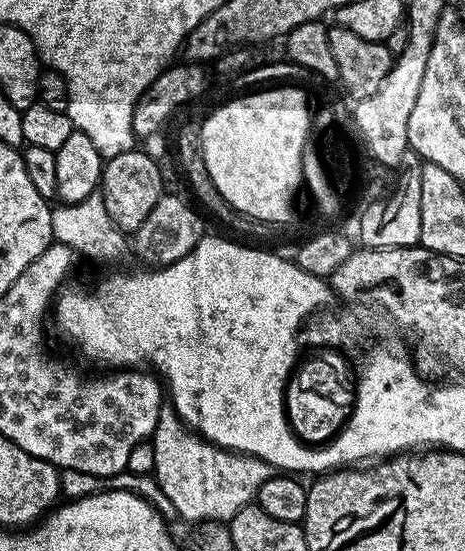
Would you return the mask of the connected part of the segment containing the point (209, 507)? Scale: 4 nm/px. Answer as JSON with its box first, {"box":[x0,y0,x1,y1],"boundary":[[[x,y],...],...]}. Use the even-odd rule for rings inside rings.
{"box":[149,405,273,525],"boundary":[[[164,405],[161,409],[155,433],[149,442],[155,462],[153,478],[161,493],[173,501],[173,509],[177,509],[179,519],[188,519],[191,525],[231,520],[258,496],[261,485],[265,485],[273,474],[269,464],[257,457],[241,455],[208,443],[186,423],[182,423],[175,408],[170,405]]]}

